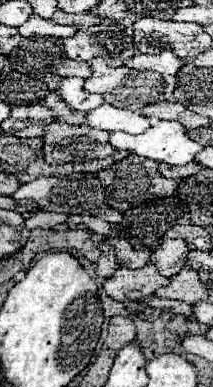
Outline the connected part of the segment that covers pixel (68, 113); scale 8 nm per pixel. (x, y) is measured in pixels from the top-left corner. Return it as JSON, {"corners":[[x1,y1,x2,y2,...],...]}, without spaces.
{"corners":[[50,91,44,99,44,105,50,107,54,111,56,121,64,121,64,123,72,123,72,125,82,125,86,123,86,113,84,111,76,111,72,109,58,91]]}

